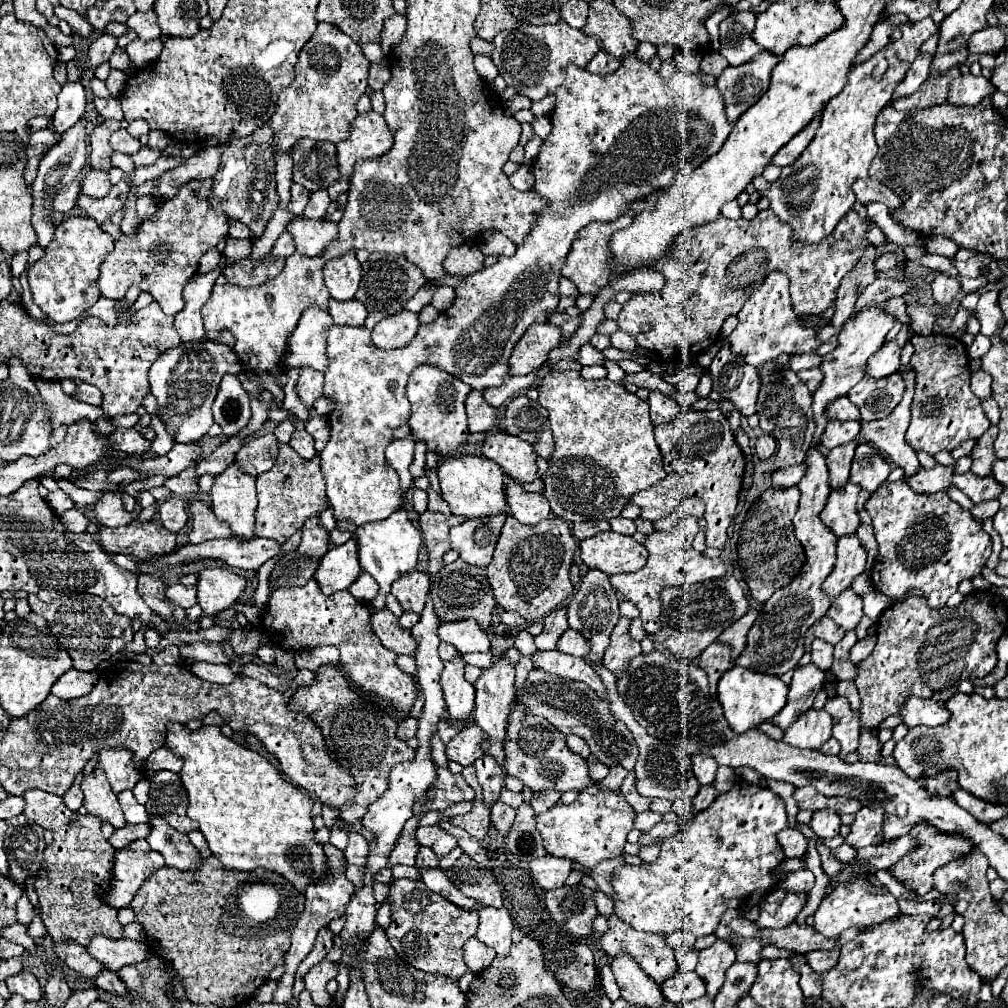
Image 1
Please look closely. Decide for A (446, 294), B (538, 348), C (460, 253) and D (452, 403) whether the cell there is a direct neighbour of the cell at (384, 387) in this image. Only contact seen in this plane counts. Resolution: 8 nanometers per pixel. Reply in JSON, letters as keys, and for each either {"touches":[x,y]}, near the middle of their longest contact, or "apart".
{"A":{"touches":[452,301]},"B":{"touches":[518,341]},"C":{"touches":[474,272]},"D":{"touches":[438,368]}}

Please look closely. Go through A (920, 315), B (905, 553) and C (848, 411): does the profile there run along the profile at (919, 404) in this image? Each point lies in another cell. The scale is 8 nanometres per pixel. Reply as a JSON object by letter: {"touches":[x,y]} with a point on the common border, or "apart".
{"A":{"touches":[923,334]},"B":"apart","C":"apart"}

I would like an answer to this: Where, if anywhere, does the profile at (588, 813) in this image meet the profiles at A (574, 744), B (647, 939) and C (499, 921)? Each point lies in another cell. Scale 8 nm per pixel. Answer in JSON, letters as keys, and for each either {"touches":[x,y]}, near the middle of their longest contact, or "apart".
{"A":"apart","B":"apart","C":"apart"}

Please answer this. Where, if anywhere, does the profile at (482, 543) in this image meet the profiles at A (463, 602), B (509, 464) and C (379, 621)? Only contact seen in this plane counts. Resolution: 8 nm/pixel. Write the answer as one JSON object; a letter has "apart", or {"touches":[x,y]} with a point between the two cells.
{"A":{"touches":[470,564]},"B":"apart","C":"apart"}

